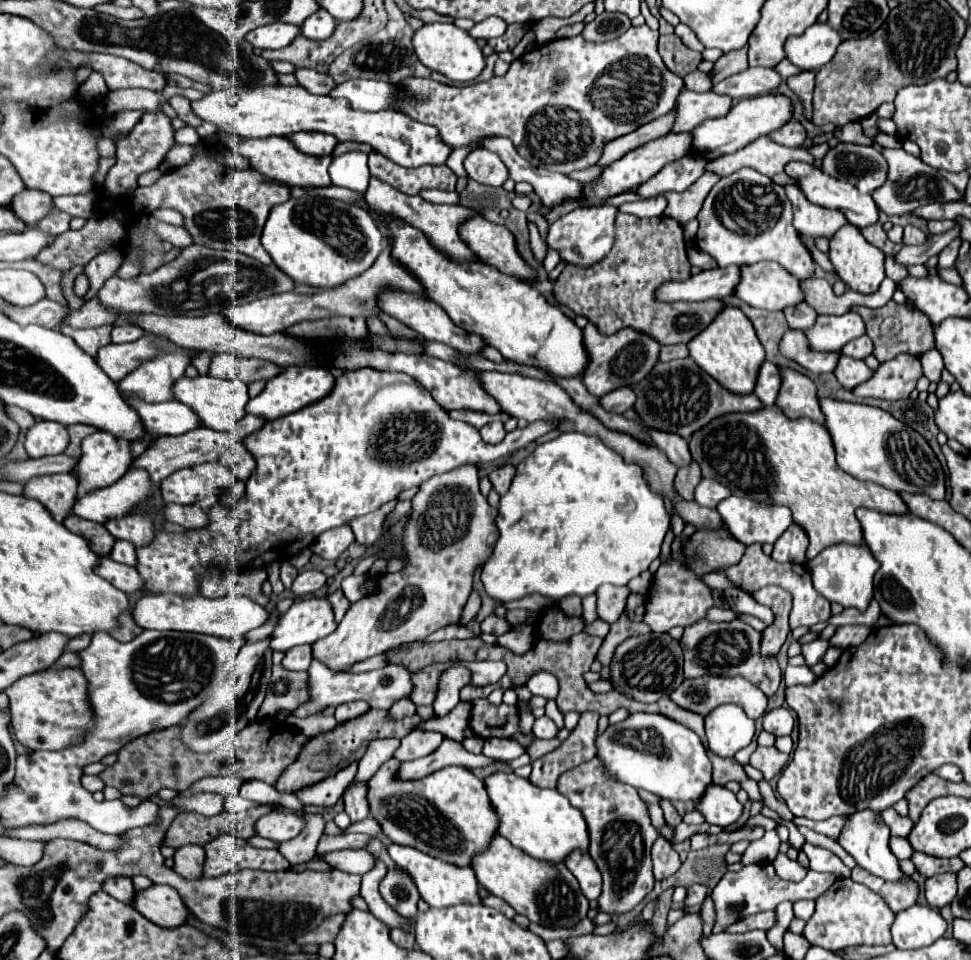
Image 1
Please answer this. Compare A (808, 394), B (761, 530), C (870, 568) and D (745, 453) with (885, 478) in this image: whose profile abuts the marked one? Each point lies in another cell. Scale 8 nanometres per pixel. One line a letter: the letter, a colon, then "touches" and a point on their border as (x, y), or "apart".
A: touches (821, 410)
B: apart
C: apart
D: touches (850, 473)

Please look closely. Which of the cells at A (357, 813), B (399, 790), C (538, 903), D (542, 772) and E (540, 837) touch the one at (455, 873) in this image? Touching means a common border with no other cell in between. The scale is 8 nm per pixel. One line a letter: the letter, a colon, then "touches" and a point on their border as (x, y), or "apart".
A: apart
B: touches (427, 853)
C: touches (475, 875)
D: apart
E: apart

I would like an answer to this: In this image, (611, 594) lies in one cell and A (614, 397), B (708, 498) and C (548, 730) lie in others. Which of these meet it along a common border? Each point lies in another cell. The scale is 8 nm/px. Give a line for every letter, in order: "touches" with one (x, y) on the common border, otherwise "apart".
A: apart
B: apart
C: apart

